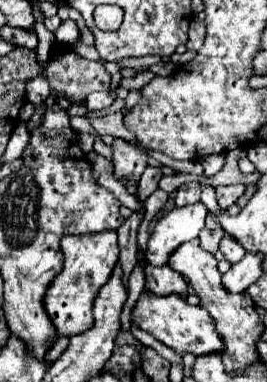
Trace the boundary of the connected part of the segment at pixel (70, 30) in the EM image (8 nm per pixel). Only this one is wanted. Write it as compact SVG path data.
M72 19L62 21L54 35L56 35L56 41L58 41L58 43L64 43L64 45L74 43L74 41L78 40L80 36L78 26L72 21Z

